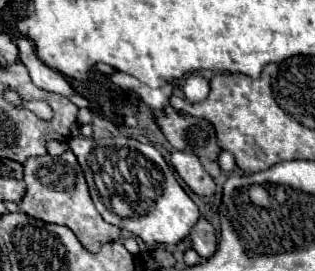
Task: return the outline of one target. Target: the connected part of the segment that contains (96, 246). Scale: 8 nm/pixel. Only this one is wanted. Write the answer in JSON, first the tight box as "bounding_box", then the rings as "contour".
{"bounding_box":[18,149,122,253],"contour":[[[66,149],[62,155],[52,157],[52,155],[42,155],[42,157],[30,157],[24,163],[24,181],[26,181],[26,195],[18,203],[20,211],[42,219],[46,223],[58,223],[70,227],[78,241],[92,253],[100,251],[100,247],[108,241],[120,239],[122,231],[102,219],[102,215],[96,211],[88,185],[82,173],[82,167],[78,165],[78,159],[74,157],[72,149]]]}

